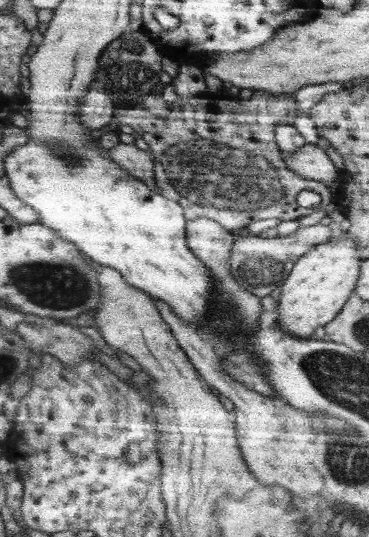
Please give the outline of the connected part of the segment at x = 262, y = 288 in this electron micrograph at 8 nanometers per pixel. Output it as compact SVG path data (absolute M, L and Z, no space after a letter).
M319 223L310 227L298 228L296 232L284 237L276 236L268 239L253 234L249 234L247 237L237 236L232 245L233 253L228 261L228 268L240 288L244 288L262 299L270 295L277 286L284 284L294 267L294 262L310 251L312 247L329 241L331 237L330 227Z

